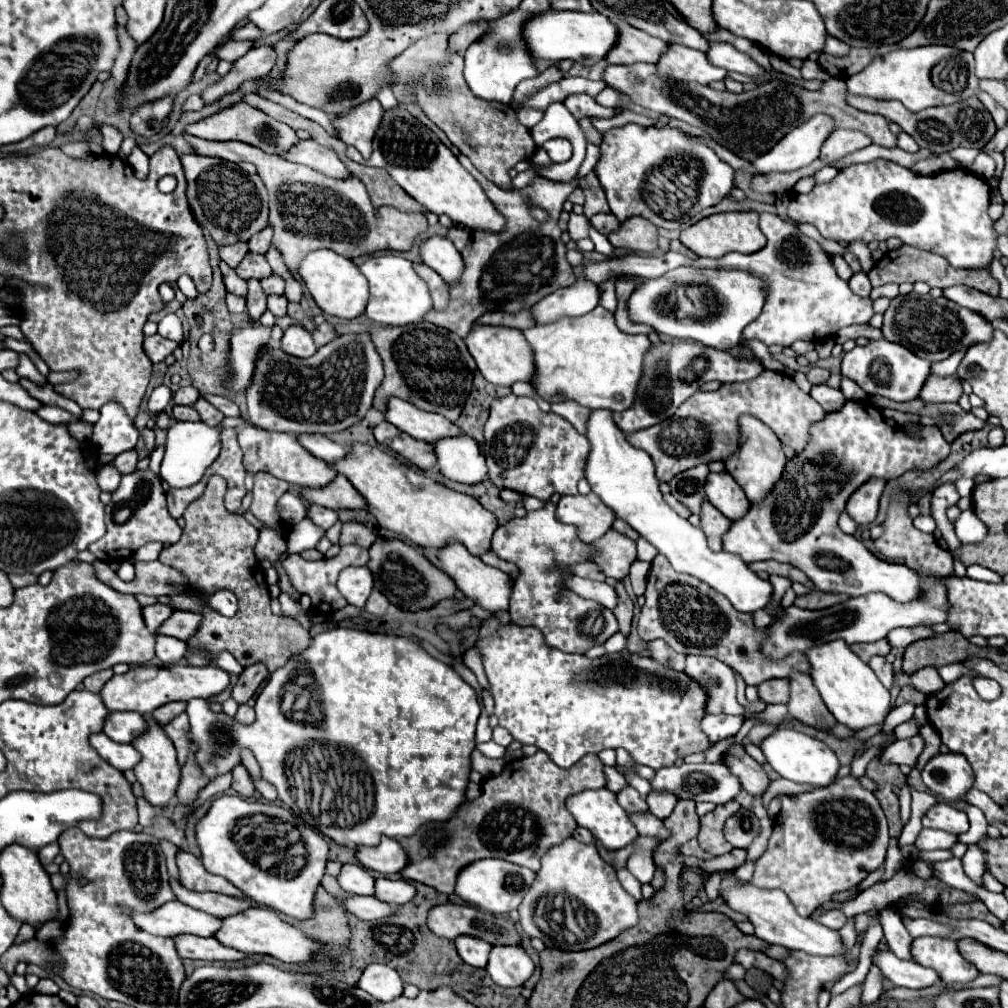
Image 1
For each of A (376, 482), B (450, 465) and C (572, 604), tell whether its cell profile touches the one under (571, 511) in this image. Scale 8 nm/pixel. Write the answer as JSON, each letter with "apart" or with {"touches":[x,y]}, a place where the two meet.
{"A":"apart","B":"apart","C":{"touches":[573,525]}}

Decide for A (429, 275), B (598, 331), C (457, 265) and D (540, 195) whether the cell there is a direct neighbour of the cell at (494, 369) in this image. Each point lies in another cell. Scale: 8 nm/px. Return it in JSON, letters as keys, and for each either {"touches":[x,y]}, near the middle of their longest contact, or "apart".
{"A":"apart","B":{"touches":[532,354]},"C":"apart","D":{"touches":[469,332]}}

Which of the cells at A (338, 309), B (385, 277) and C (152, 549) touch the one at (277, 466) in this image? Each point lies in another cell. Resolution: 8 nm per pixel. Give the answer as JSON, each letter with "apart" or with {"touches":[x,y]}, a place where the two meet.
{"A":"apart","B":"apart","C":"apart"}

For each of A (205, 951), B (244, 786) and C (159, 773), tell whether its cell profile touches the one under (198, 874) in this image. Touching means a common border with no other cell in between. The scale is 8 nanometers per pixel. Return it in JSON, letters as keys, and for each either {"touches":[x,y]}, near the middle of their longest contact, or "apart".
{"A":"apart","B":"apart","C":"apart"}

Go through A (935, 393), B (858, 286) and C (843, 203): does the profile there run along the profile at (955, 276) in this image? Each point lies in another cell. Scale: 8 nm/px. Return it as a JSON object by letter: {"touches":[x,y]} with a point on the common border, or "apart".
{"A":"apart","B":{"touches":[869,280]},"C":{"touches":[944,258]}}

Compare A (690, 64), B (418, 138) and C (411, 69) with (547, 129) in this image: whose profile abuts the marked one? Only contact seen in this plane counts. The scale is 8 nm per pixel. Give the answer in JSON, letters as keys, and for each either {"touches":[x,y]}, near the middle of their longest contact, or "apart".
{"A":"apart","B":"apart","C":{"touches":[532,138]}}

